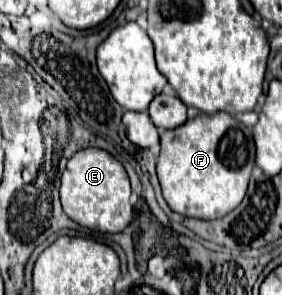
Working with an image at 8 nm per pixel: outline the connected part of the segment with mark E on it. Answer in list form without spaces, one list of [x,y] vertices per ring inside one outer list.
[[[85,148],[73,154],[61,176],[61,204],[65,214],[77,224],[97,232],[123,232],[133,220],[133,208],[129,202],[131,184],[129,176],[119,160],[101,148]]]

